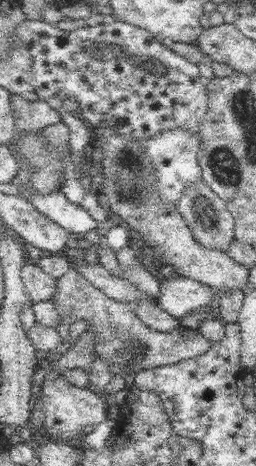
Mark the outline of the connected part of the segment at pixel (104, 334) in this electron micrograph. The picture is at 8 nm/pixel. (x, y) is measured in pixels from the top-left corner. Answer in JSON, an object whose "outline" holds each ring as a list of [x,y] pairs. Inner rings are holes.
{"outline":[[[72,266],[66,274],[59,277],[54,305],[60,311],[60,324],[67,319],[67,314],[72,313],[76,333],[84,329],[96,331],[95,358],[102,358],[110,367],[110,374],[124,378],[124,384],[131,387],[135,376],[140,370],[178,364],[184,360],[206,354],[210,351],[212,343],[197,329],[179,326],[167,333],[160,333],[144,325],[133,306],[128,303],[112,300],[101,292]],[[81,321],[87,322],[84,328]]]}

